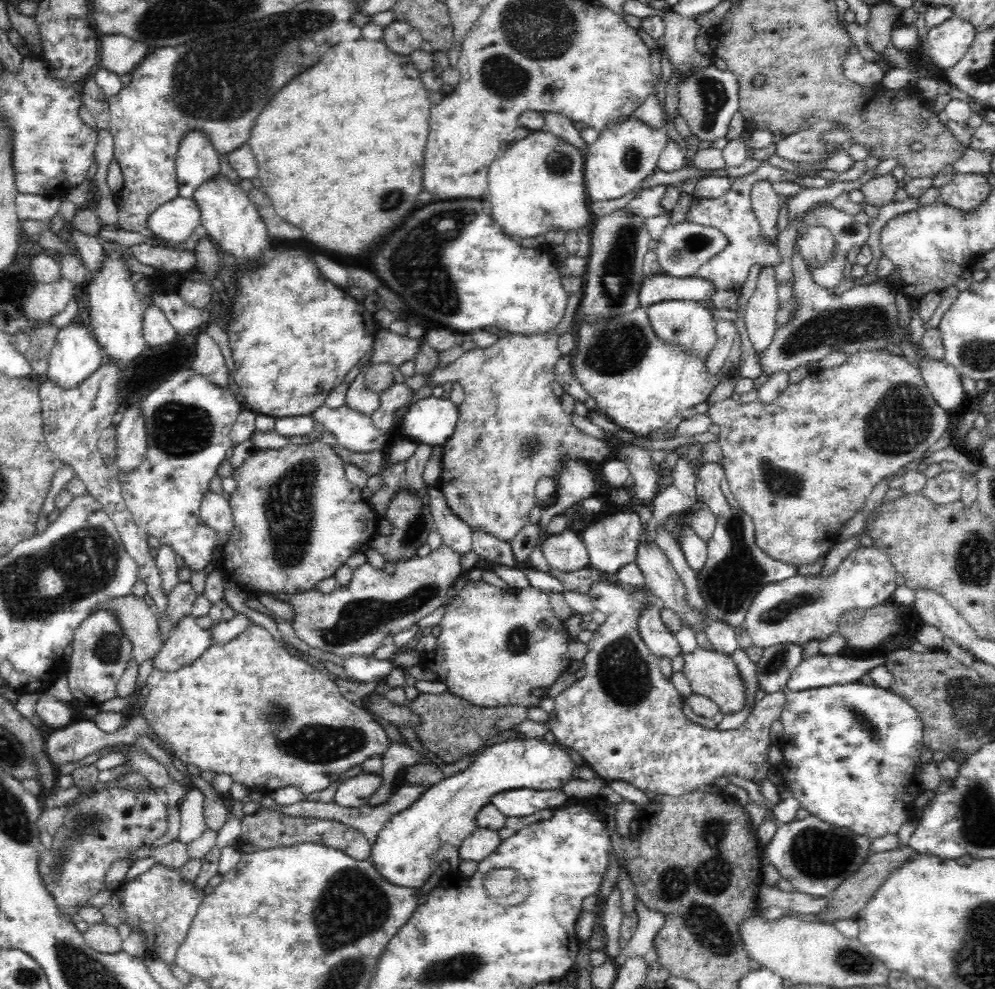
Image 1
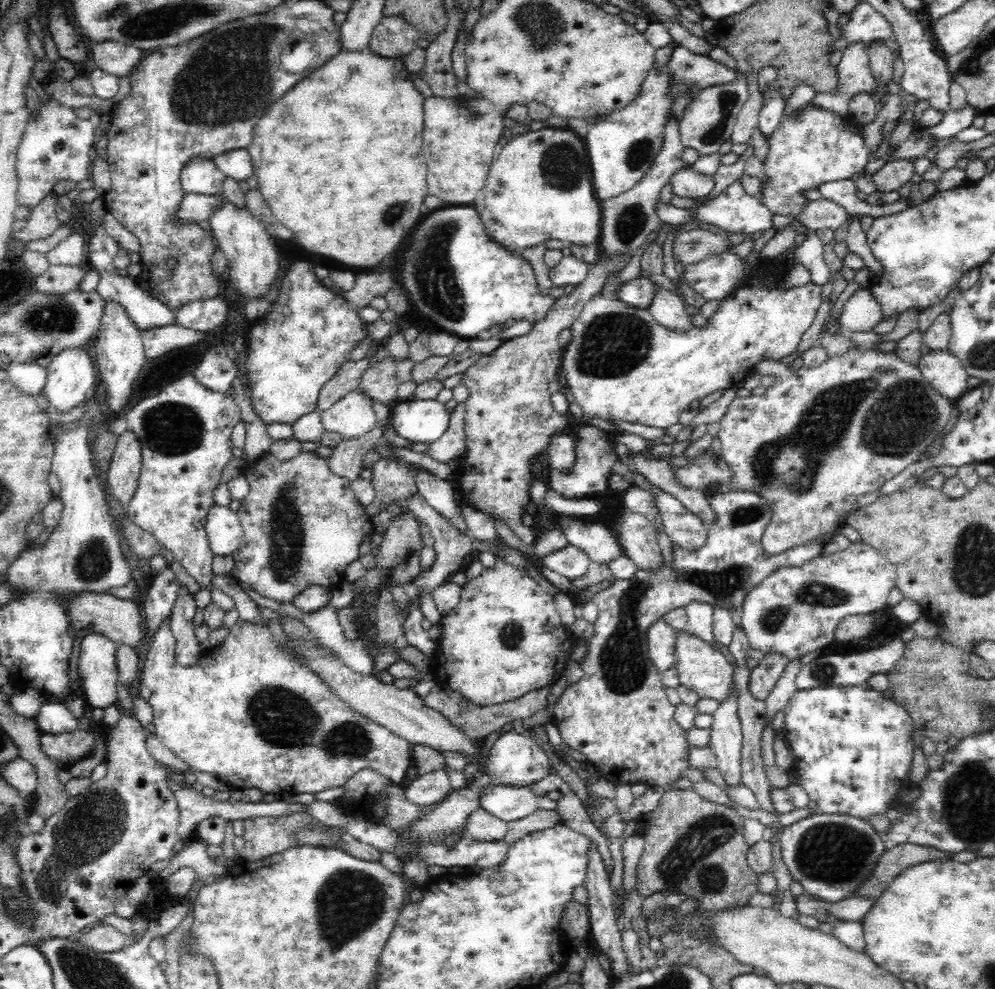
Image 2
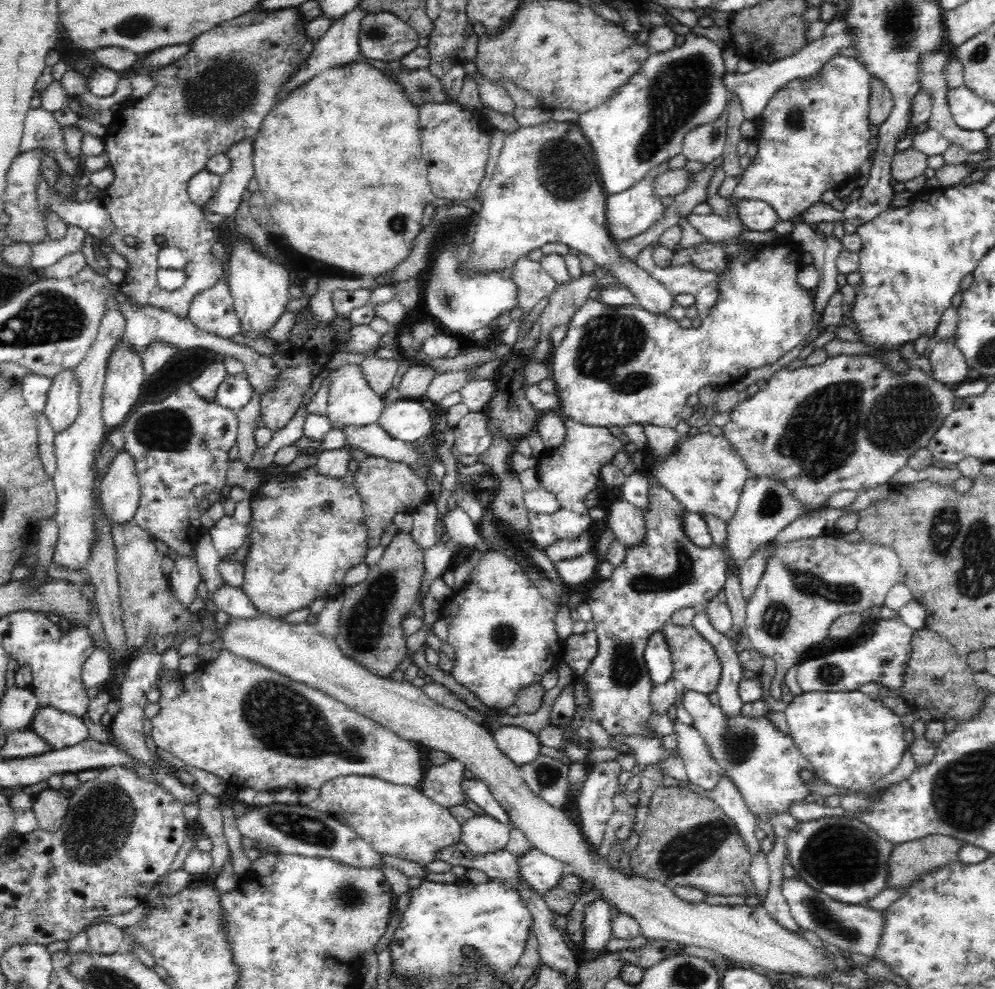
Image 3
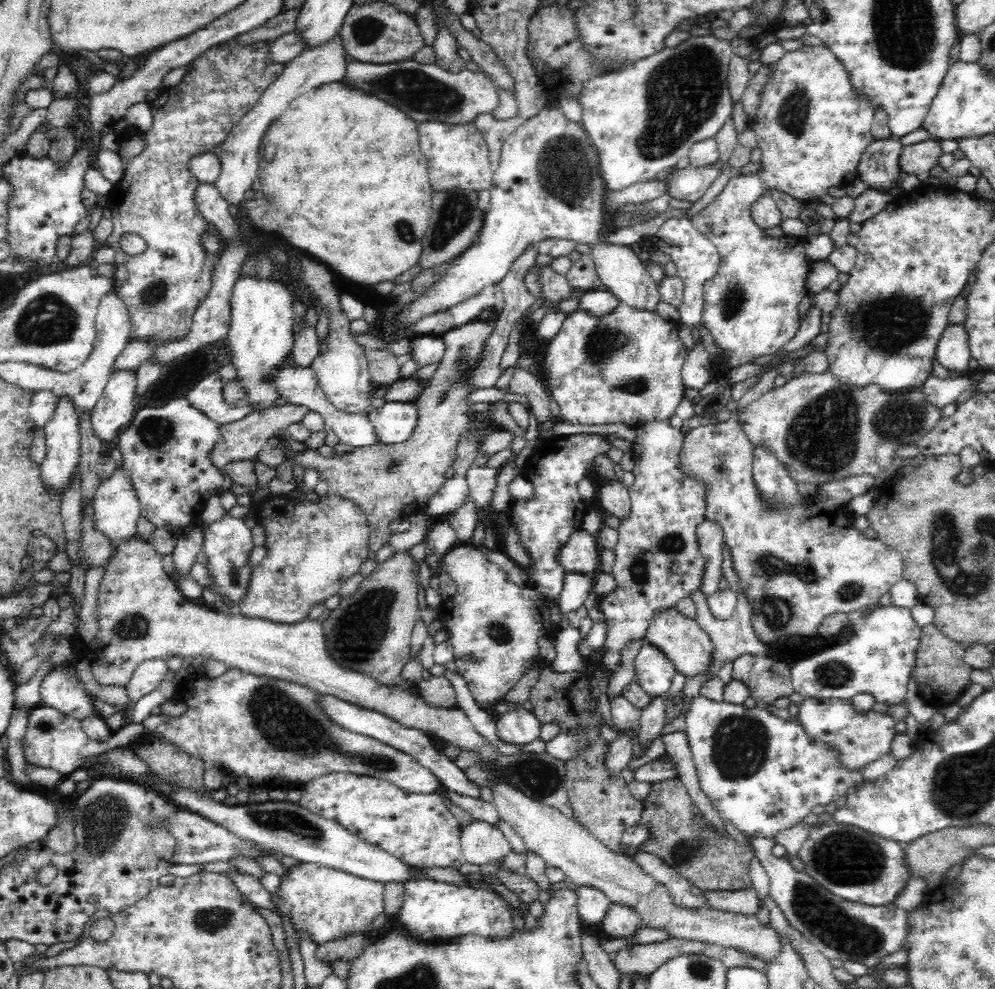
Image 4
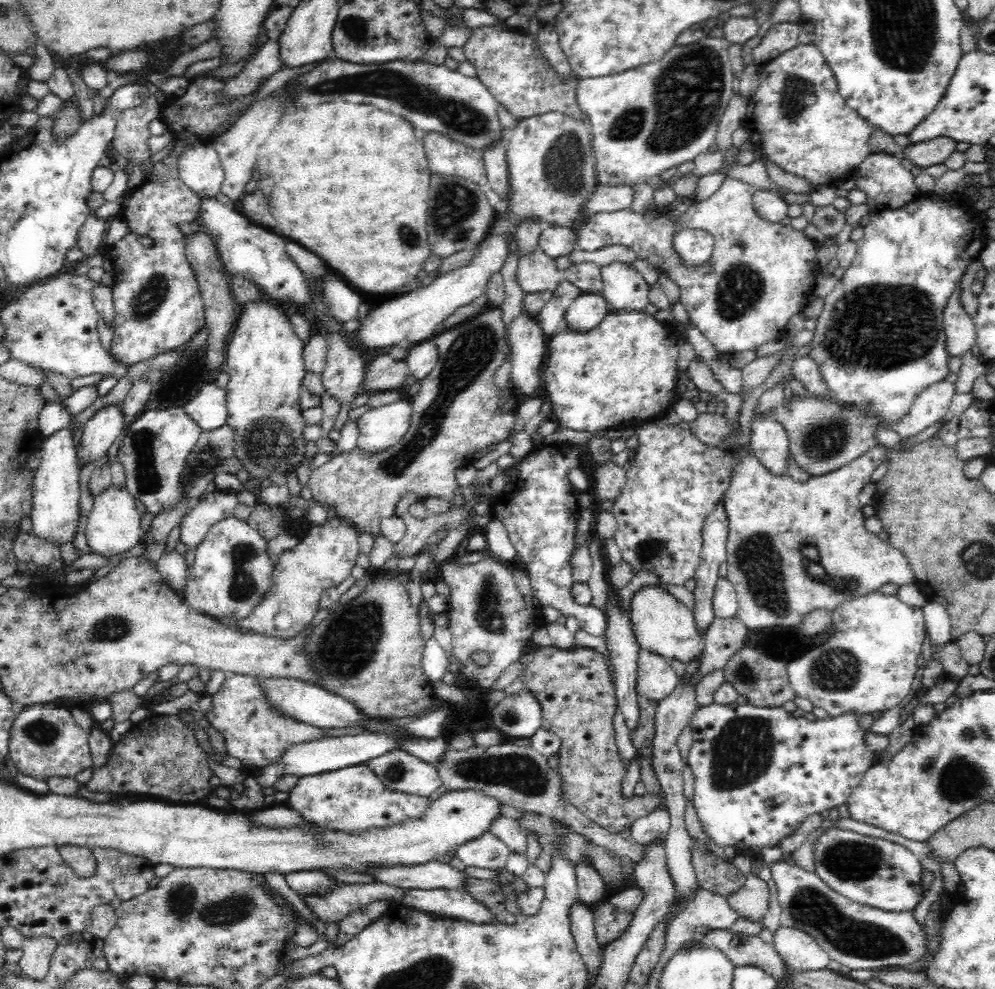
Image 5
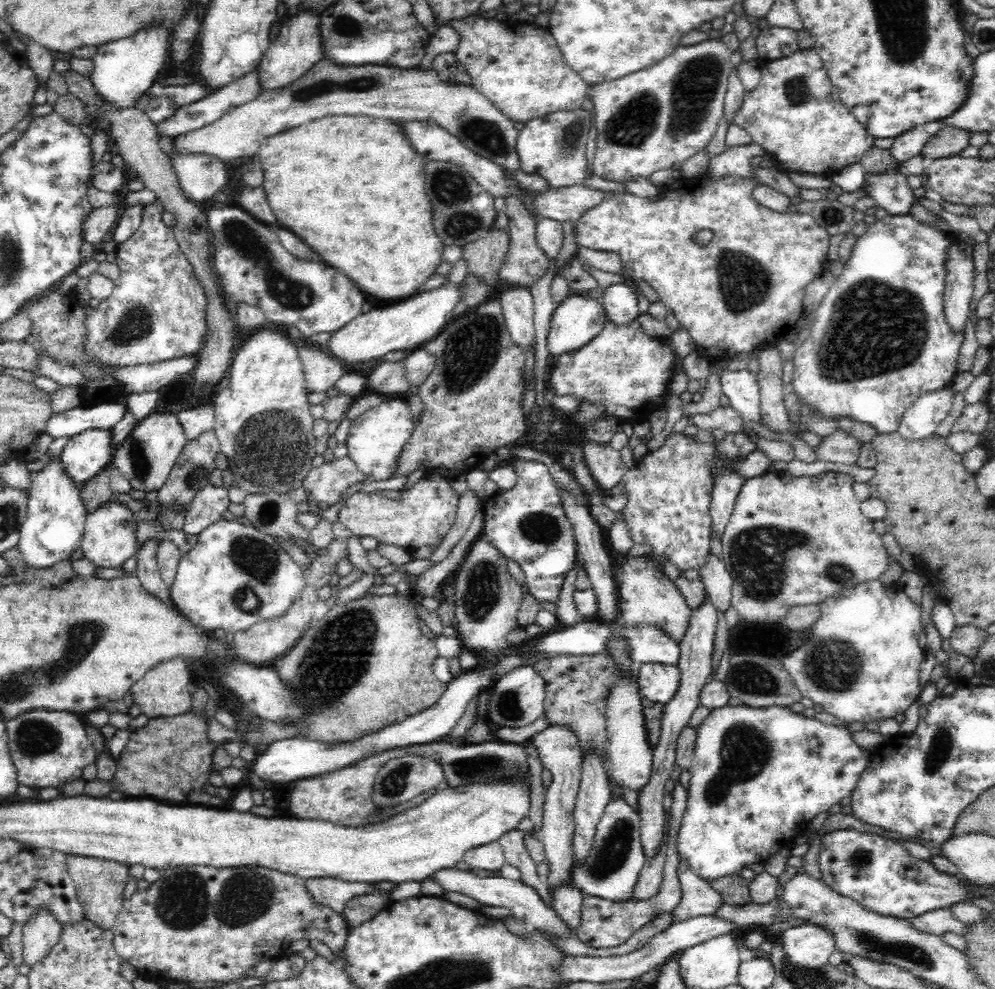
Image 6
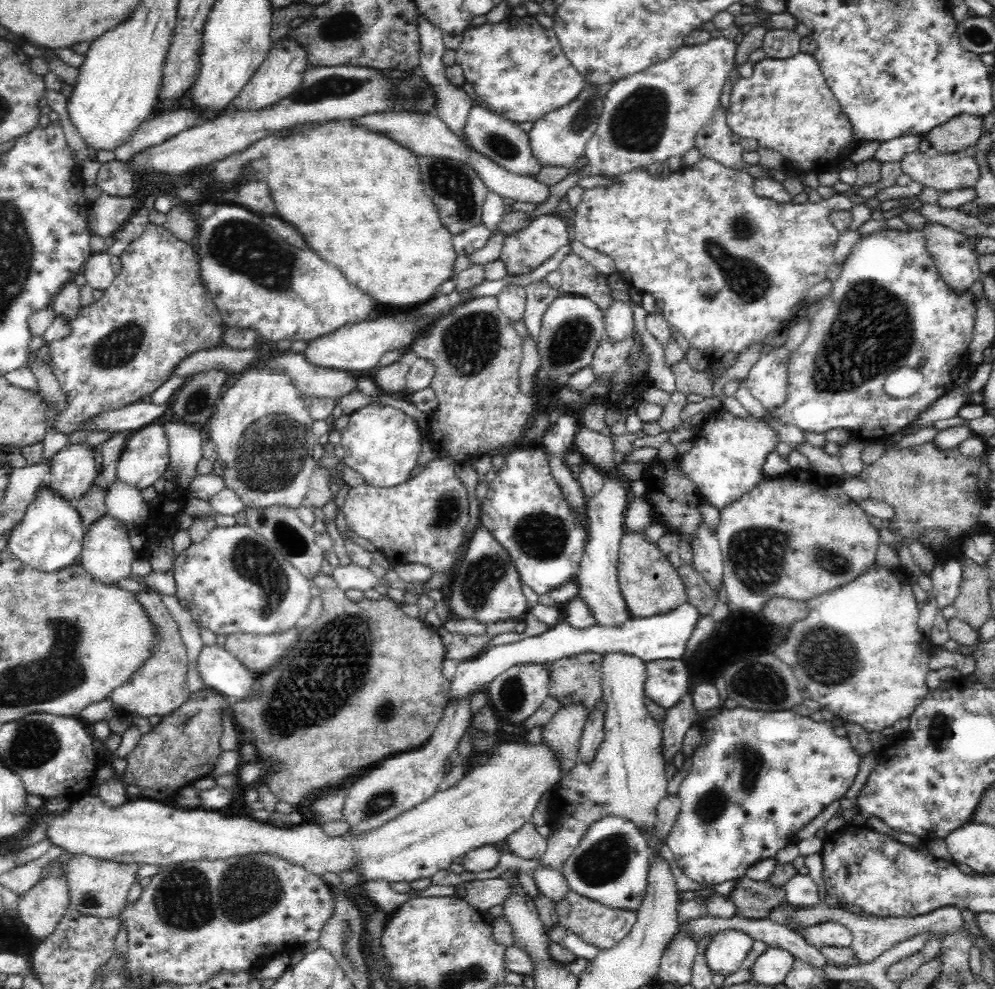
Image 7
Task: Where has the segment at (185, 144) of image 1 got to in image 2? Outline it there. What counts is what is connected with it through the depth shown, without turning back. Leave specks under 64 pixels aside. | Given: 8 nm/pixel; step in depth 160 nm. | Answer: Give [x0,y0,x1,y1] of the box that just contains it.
[179,156,227,196]

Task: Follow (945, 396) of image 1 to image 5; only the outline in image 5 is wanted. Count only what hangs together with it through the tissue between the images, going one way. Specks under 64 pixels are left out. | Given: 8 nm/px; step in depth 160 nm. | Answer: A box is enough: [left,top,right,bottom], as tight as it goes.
[943,289,975,357]

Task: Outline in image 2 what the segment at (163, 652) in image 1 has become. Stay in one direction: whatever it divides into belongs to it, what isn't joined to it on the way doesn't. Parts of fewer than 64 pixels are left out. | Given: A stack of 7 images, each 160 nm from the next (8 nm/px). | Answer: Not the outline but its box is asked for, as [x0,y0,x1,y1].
[170,585,203,667]

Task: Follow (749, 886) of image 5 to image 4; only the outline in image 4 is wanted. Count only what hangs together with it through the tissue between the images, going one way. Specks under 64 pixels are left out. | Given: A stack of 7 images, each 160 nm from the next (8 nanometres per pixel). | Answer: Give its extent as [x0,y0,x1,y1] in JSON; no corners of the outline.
[701,890,759,914]

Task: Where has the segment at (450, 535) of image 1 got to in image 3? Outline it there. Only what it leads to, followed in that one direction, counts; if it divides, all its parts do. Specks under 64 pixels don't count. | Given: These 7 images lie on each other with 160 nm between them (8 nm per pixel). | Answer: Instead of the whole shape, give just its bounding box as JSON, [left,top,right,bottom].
[343,423,442,502]

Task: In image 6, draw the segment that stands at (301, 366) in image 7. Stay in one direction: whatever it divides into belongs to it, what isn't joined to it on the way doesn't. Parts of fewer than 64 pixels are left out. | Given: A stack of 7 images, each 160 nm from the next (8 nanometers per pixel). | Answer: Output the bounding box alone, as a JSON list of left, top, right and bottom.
[298,342,344,393]

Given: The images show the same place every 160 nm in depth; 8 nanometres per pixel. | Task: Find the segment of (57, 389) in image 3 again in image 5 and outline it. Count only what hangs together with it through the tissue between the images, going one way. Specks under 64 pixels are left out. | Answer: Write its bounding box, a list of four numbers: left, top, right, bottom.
[32,426,80,546]

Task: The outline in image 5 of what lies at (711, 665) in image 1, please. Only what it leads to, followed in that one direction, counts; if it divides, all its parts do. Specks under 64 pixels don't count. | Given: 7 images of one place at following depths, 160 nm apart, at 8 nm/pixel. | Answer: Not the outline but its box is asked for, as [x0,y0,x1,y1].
[632,588,705,666]

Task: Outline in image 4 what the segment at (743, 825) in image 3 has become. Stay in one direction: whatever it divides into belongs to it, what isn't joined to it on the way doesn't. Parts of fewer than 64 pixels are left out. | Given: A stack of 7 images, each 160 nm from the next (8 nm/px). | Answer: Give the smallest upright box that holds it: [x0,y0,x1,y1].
[745,835,909,968]

